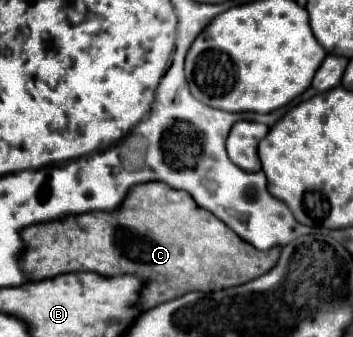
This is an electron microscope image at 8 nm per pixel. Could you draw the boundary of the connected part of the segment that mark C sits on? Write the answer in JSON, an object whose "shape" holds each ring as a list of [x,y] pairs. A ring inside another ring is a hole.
{"shape":[[[153,181],[131,189],[117,211],[89,211],[23,229],[27,249],[23,267],[29,281],[73,271],[95,271],[105,277],[141,275],[147,283],[137,297],[141,311],[153,309],[189,291],[213,291],[243,285],[275,267],[273,249],[259,251],[235,235],[221,219],[199,207],[187,191]]]}

